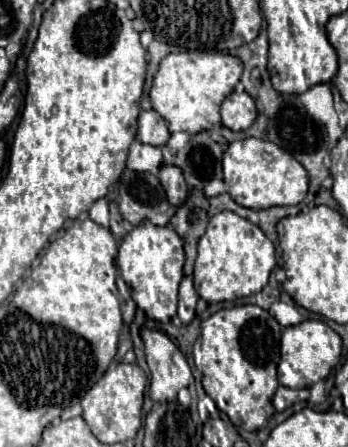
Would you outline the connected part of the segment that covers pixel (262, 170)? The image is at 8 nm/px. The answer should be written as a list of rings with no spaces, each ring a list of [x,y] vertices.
[[[242,138],[232,142],[222,156],[222,166],[223,178],[210,180],[204,188],[204,194],[208,198],[228,193],[240,206],[262,210],[272,206],[298,204],[308,192],[308,172],[304,170],[304,166],[286,150],[268,140]]]

